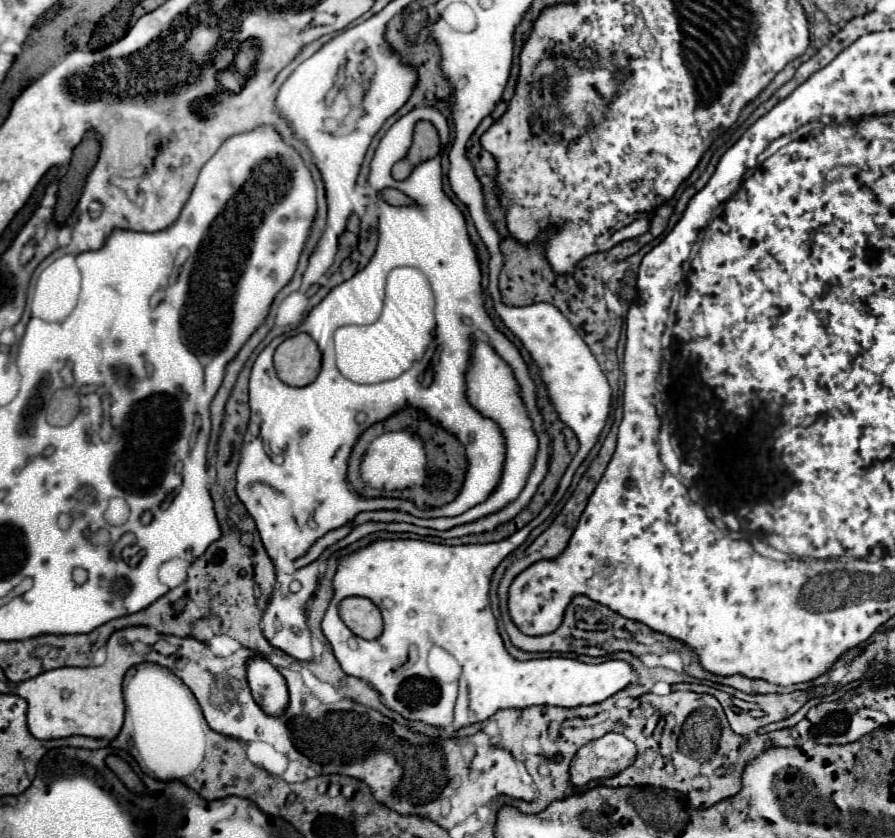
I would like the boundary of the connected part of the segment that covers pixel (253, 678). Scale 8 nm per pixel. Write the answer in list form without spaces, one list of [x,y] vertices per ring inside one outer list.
[[[253,657],[247,663],[247,681],[257,705],[273,717],[281,717],[289,705],[289,693],[283,675],[265,659]]]

